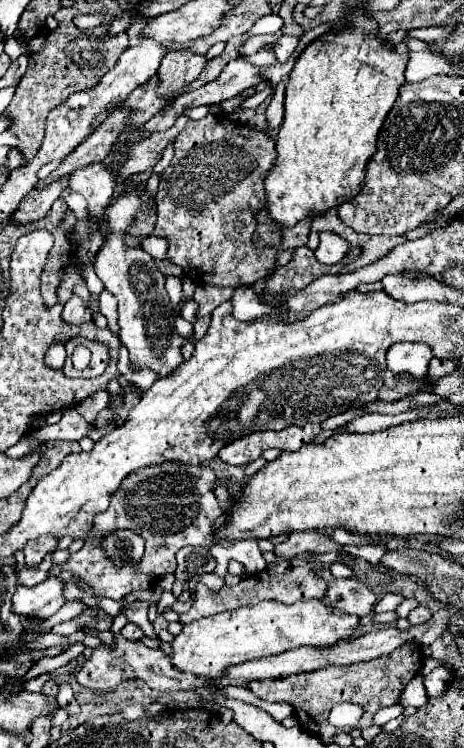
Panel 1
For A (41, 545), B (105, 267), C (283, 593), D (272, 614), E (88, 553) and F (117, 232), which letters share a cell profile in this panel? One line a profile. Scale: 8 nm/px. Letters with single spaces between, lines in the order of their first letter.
A
B F
C
D
E

